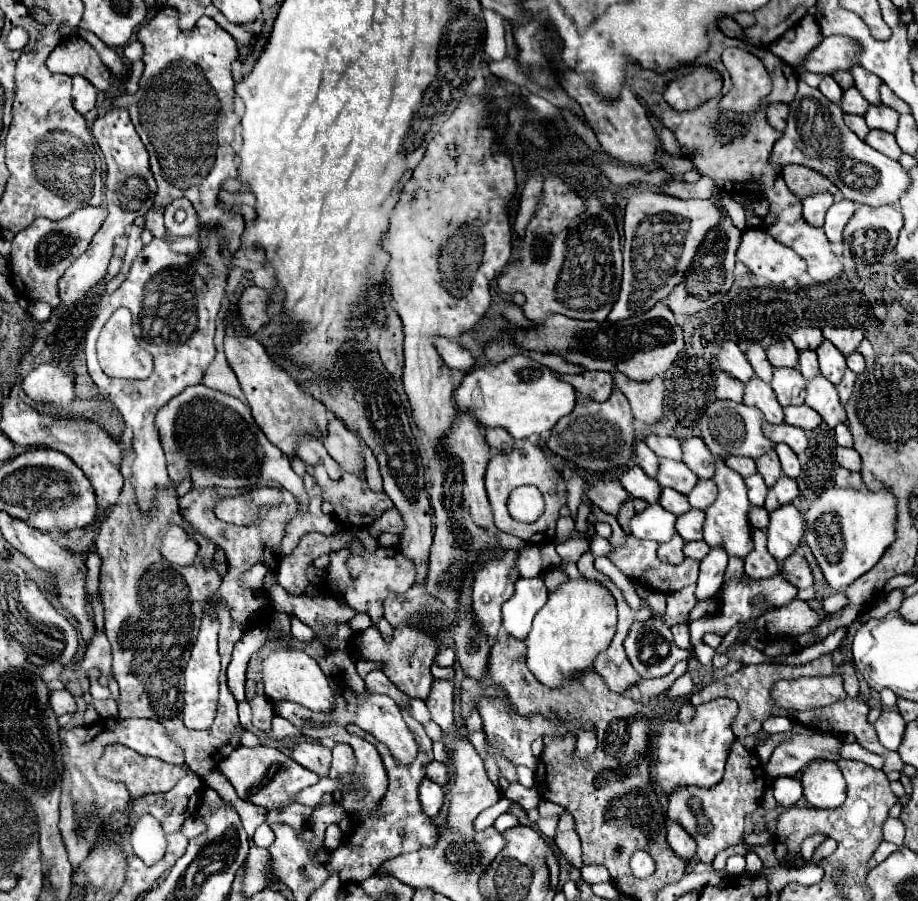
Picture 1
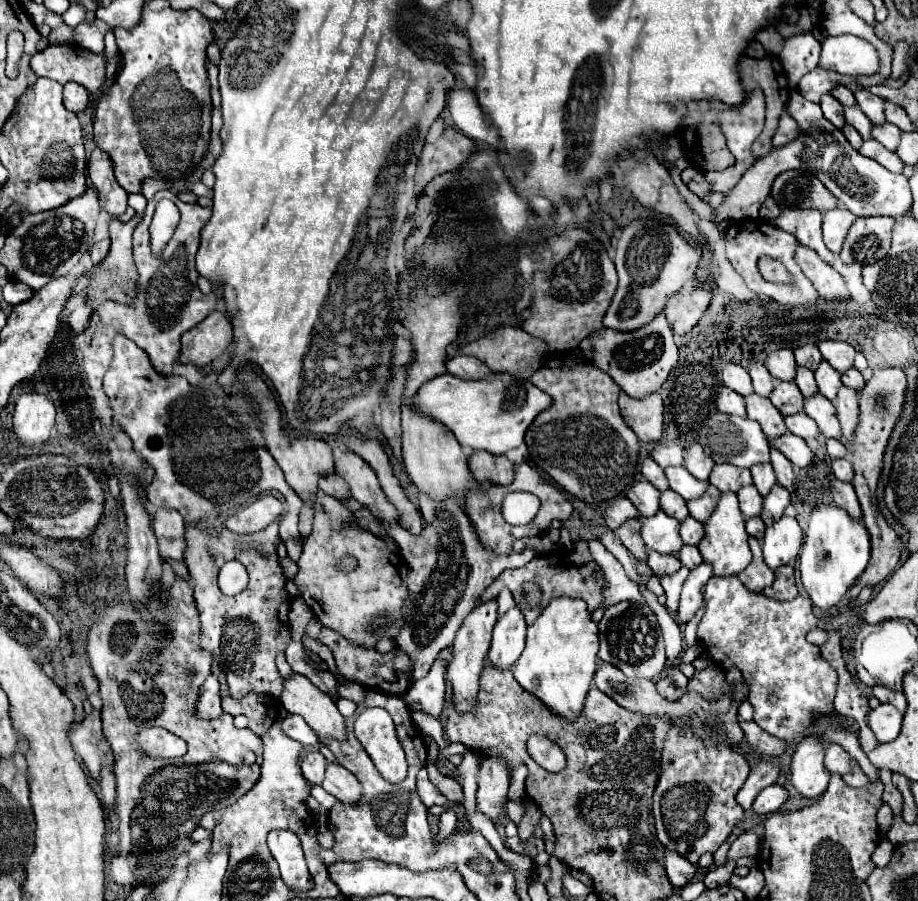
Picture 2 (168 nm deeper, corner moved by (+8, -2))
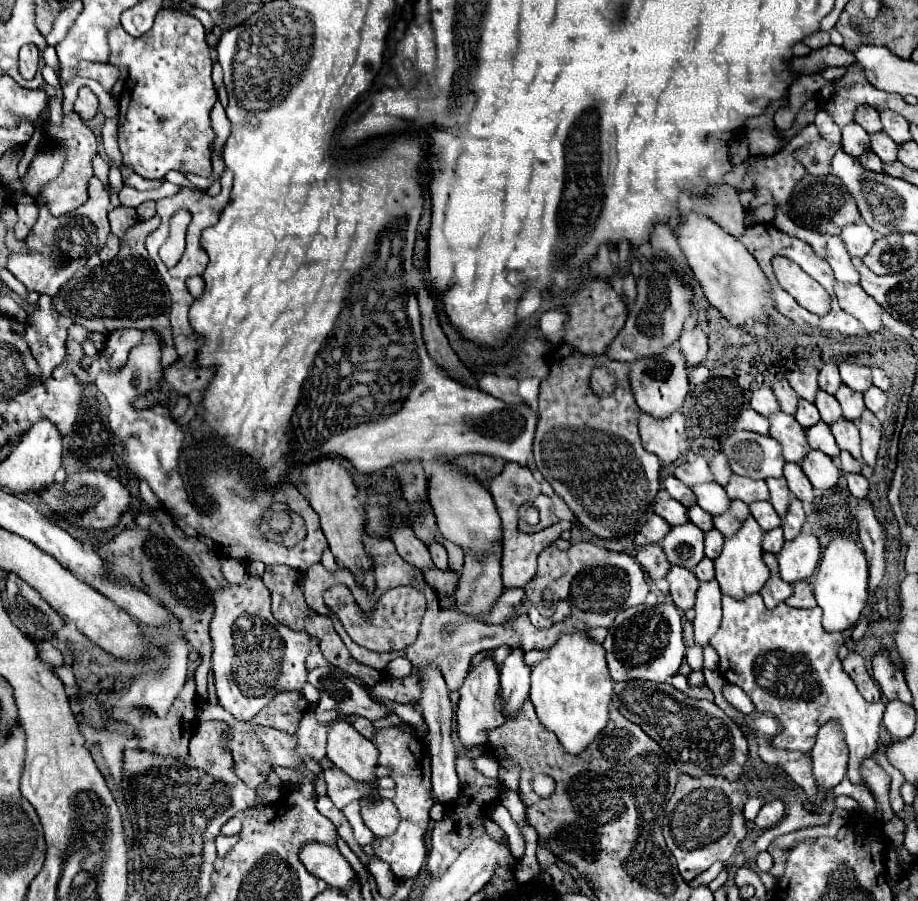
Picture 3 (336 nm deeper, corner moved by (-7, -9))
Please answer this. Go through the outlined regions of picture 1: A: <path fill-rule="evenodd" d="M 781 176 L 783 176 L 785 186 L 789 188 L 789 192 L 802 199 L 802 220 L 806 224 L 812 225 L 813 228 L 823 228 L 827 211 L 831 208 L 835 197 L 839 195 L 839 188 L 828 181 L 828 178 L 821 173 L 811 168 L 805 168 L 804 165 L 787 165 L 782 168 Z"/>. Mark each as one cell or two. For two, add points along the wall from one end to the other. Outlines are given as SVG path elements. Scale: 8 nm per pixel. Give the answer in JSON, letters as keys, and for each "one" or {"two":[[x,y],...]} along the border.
{"A":{"two":[[835,196],[830,192],[819,192],[805,196],[802,199]]}}

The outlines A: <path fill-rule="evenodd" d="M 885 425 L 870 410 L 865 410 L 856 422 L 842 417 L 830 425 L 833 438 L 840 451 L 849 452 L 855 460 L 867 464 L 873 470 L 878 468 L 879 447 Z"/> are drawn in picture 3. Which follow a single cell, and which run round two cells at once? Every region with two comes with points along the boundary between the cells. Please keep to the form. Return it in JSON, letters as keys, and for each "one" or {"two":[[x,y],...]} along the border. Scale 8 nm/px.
{"A":{"two":[[856,422],[860,437],[861,460]]}}

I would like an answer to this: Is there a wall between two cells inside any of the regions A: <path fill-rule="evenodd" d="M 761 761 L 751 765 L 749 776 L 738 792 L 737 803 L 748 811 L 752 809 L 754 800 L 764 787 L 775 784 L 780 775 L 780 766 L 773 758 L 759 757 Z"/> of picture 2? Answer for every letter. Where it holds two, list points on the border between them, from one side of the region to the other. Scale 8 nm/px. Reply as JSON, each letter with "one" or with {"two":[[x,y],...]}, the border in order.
{"A":"one"}

